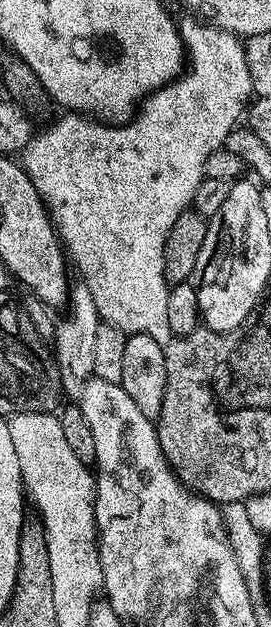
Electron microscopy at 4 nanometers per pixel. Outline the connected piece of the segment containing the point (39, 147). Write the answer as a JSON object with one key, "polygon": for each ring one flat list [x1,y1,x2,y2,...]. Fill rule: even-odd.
{"polygon":[[188,18,179,23,188,70,172,83,146,95,128,123,110,125,80,113,65,113,54,127,47,128,42,135,34,134,19,152,19,162,41,194,42,202,47,204,60,242,72,266,73,263,77,266,80,282,87,285,98,316,126,336,155,337,163,345,171,338,167,325,170,284,165,278,163,261,167,233,171,233,171,225,192,204,195,189,199,189,205,178,207,157,224,148,225,139,238,126,237,118,246,114,254,94,245,60,245,43,200,18]]}

